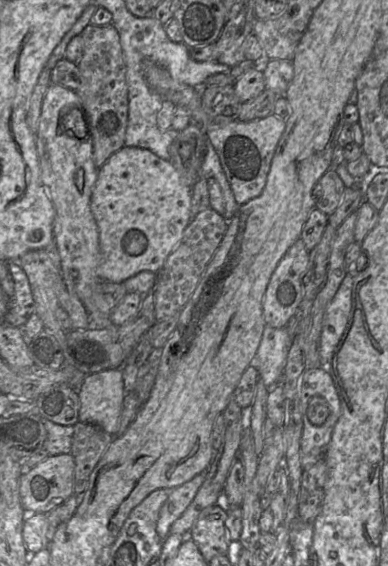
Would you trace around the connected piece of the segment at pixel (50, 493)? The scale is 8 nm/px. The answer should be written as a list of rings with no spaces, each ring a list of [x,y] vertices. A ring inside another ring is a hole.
[[[70,453],[47,456],[19,482],[19,496],[24,510],[48,514],[73,495],[74,459]]]

